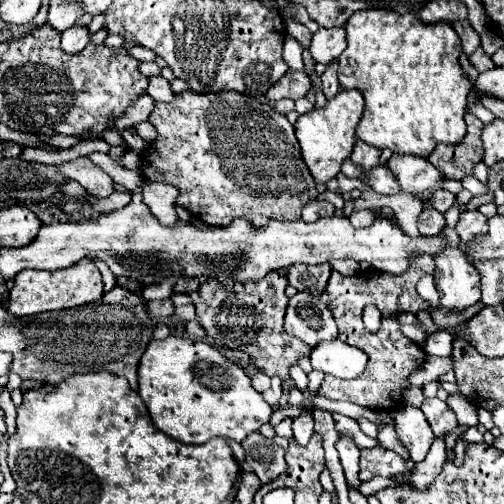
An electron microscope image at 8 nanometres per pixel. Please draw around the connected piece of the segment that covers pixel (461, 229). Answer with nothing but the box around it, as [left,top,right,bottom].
[456,210,486,242]

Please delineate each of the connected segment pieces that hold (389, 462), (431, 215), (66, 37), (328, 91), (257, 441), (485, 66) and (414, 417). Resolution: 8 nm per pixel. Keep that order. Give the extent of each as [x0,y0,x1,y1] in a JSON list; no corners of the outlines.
[[360,450,406,480],[418,210,444,236],[62,26,90,54],[320,60,340,98],[242,432,284,484],[470,48,494,72],[392,406,434,464]]

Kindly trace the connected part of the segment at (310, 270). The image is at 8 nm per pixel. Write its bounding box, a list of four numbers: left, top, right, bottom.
[288,264,332,296]

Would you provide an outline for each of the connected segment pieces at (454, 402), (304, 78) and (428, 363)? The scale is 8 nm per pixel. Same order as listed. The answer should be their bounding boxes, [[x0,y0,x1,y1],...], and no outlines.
[[446,396,478,428],[266,70,312,100],[410,354,454,386]]

